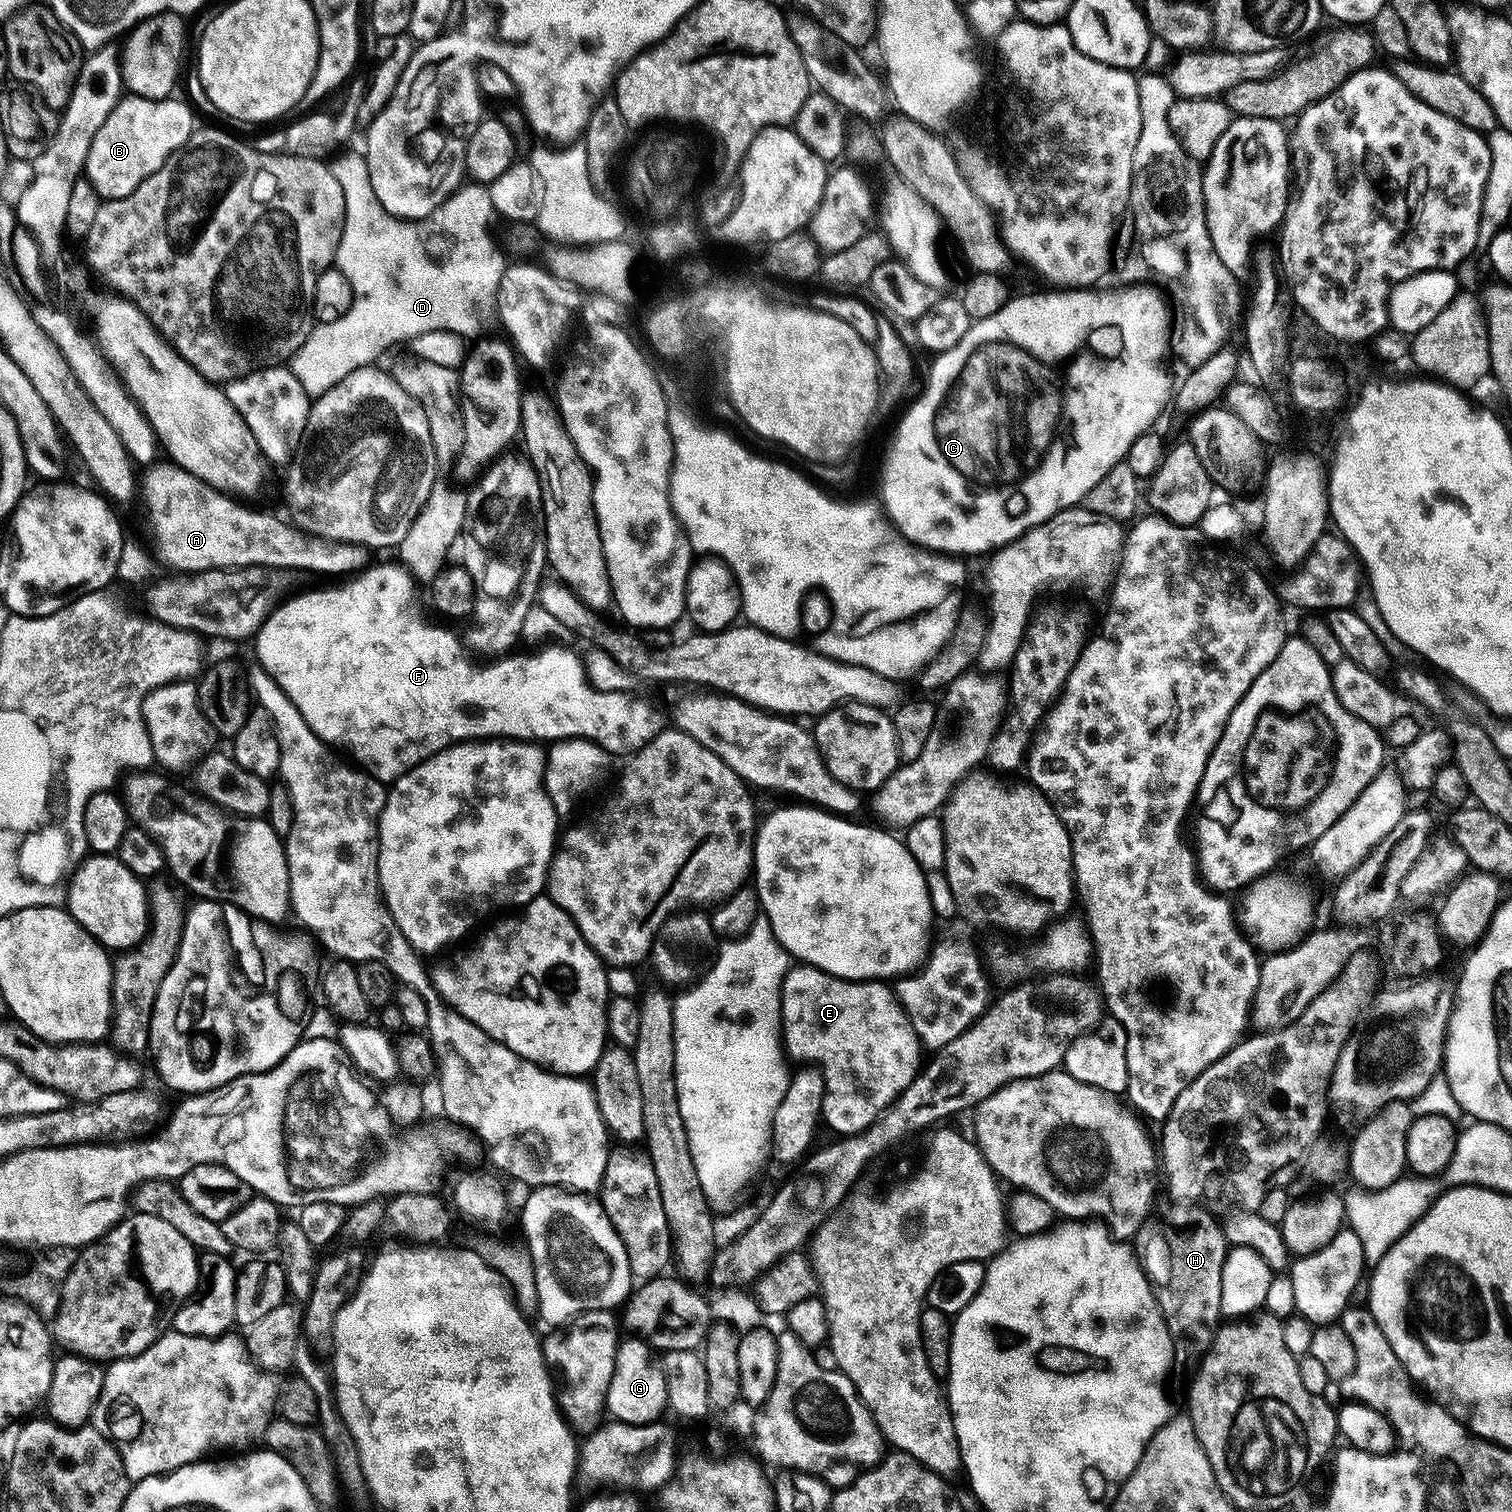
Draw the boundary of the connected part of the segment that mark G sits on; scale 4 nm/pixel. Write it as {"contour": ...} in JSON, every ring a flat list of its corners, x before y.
{"contour":[[639,1338,621,1339,614,1358,614,1378,610,1378,607,1411,611,1419,621,1424,650,1424,661,1419,668,1408,666,1378,663,1367,654,1357,652,1345]]}

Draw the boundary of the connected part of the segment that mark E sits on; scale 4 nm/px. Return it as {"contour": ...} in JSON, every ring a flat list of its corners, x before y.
{"contour":[[800,964,799,966,789,967,784,985,780,991,780,1026,782,1029,782,1045,783,1050,789,1057,792,1056,796,1060,804,1060,805,1065,815,1066,819,1072,824,1075,824,1106,822,1109,822,1120,826,1125,836,1131,840,1136,853,1136,856,1132,861,1132,866,1126,870,1126,870,1122,877,1120,891,1104,906,1090,906,1086,910,1086,910,1082,916,1077,919,1071,922,1059,920,1060,920,1052,922,1053,922,1045,916,1037,912,1023,908,1016,904,1013,900,1001,896,999,893,989,887,983,879,980,843,980,837,976,832,976,828,972,823,972,817,968,812,968,808,964]]}

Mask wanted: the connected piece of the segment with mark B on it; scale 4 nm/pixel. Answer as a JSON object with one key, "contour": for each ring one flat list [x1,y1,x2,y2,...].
{"contour":[[125,95,114,110,110,110,106,122,98,126,98,134,94,134,94,142,90,142,84,169,101,201,126,198,126,194,146,182,154,170,163,166,190,139,194,131,194,108,191,103,183,100,183,104,176,99,151,100]]}

